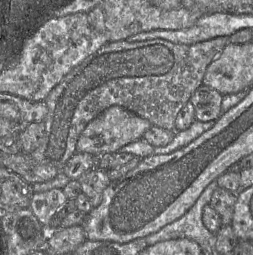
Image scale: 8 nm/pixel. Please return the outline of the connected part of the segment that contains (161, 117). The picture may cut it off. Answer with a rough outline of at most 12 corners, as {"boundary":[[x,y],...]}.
{"boundary":[[106,43],[44,100],[61,169],[114,105],[174,130],[229,43]]}

